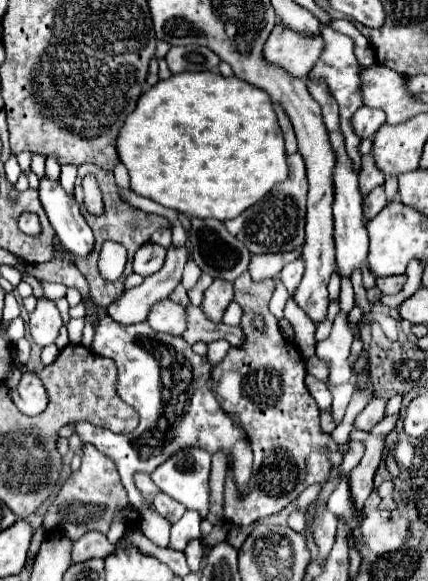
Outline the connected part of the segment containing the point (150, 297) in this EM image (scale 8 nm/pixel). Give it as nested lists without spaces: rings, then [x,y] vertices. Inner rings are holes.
[[[171,245],[167,251],[167,261],[163,269],[147,277],[141,285],[129,291],[123,291],[123,295],[119,295],[107,307],[107,315],[123,325],[145,321],[151,305],[161,299],[167,299],[171,291],[179,285],[181,275],[183,275],[183,265],[187,259],[189,259],[187,247]]]

